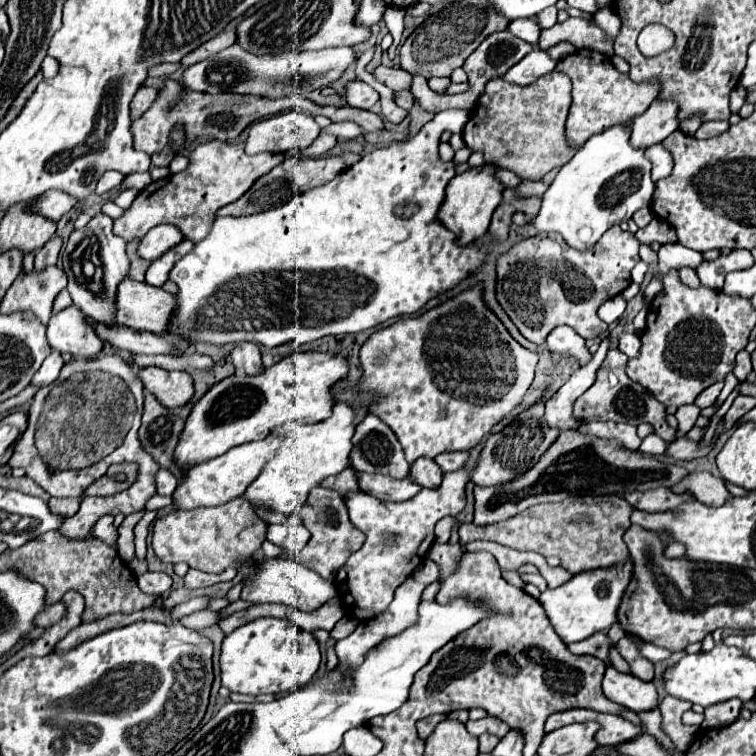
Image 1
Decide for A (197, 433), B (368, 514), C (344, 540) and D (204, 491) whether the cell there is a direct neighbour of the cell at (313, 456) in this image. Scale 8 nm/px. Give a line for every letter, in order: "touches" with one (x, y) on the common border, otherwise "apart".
A: touches (305, 423)
B: apart
C: touches (307, 497)
D: touches (266, 462)

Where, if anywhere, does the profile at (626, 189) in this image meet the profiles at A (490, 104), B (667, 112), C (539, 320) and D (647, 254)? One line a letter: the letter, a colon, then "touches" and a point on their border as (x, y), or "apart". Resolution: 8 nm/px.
A: touches (570, 158)
B: touches (631, 141)
C: touches (590, 246)
D: apart

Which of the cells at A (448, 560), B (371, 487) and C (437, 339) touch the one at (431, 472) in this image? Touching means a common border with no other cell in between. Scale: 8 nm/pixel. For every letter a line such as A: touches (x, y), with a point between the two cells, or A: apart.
A: apart
B: touches (415, 482)
C: touches (422, 457)

